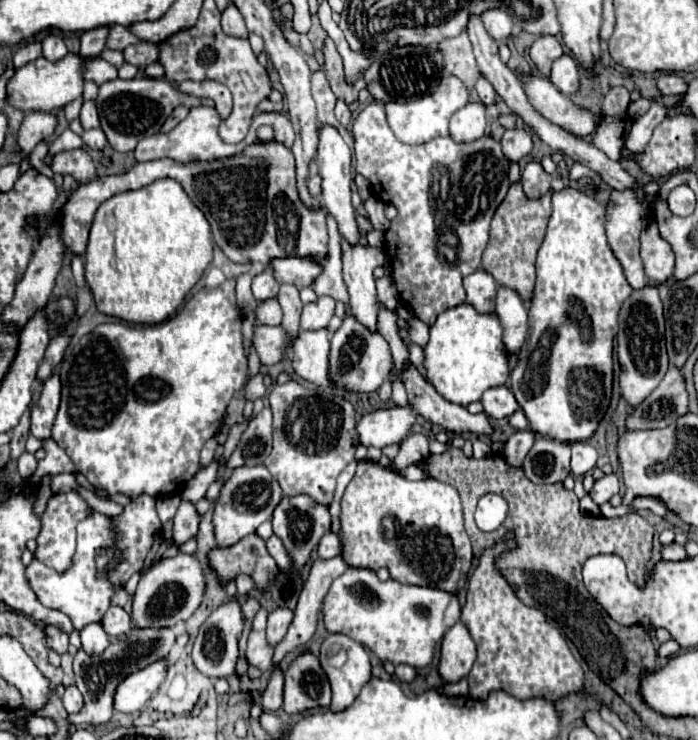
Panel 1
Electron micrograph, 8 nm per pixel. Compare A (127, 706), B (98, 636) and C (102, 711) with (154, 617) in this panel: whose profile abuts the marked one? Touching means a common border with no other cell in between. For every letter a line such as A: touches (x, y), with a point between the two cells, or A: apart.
A: apart
B: apart
C: touches (153, 627)

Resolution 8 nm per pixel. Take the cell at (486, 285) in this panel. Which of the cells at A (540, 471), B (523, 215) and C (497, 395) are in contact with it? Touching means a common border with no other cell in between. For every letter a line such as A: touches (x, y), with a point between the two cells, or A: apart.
A: apart
B: touches (491, 274)
C: apart

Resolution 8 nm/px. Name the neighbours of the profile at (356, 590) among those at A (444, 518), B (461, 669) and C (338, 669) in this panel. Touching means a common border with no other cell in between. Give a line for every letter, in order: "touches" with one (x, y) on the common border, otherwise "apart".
A: touches (422, 585)
B: touches (447, 630)
C: touches (353, 640)

